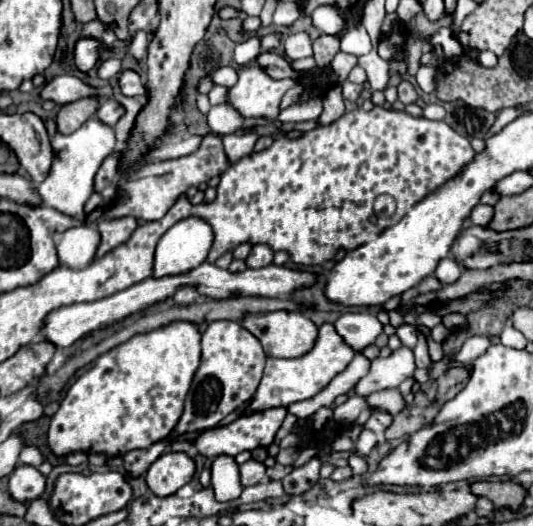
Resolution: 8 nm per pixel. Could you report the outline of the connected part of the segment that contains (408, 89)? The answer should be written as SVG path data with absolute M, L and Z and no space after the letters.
M401 80L399 86L397 86L397 90L399 90L399 100L401 100L403 104L415 104L417 98L419 98L415 86L413 86L411 82L407 82L407 80Z

